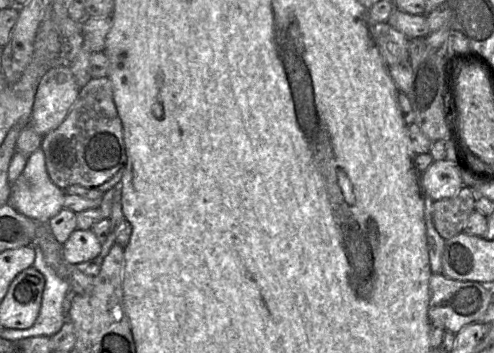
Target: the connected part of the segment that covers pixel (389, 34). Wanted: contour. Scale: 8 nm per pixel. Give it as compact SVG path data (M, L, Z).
M387 22L370 25L370 33L387 66L409 59L409 38Z

